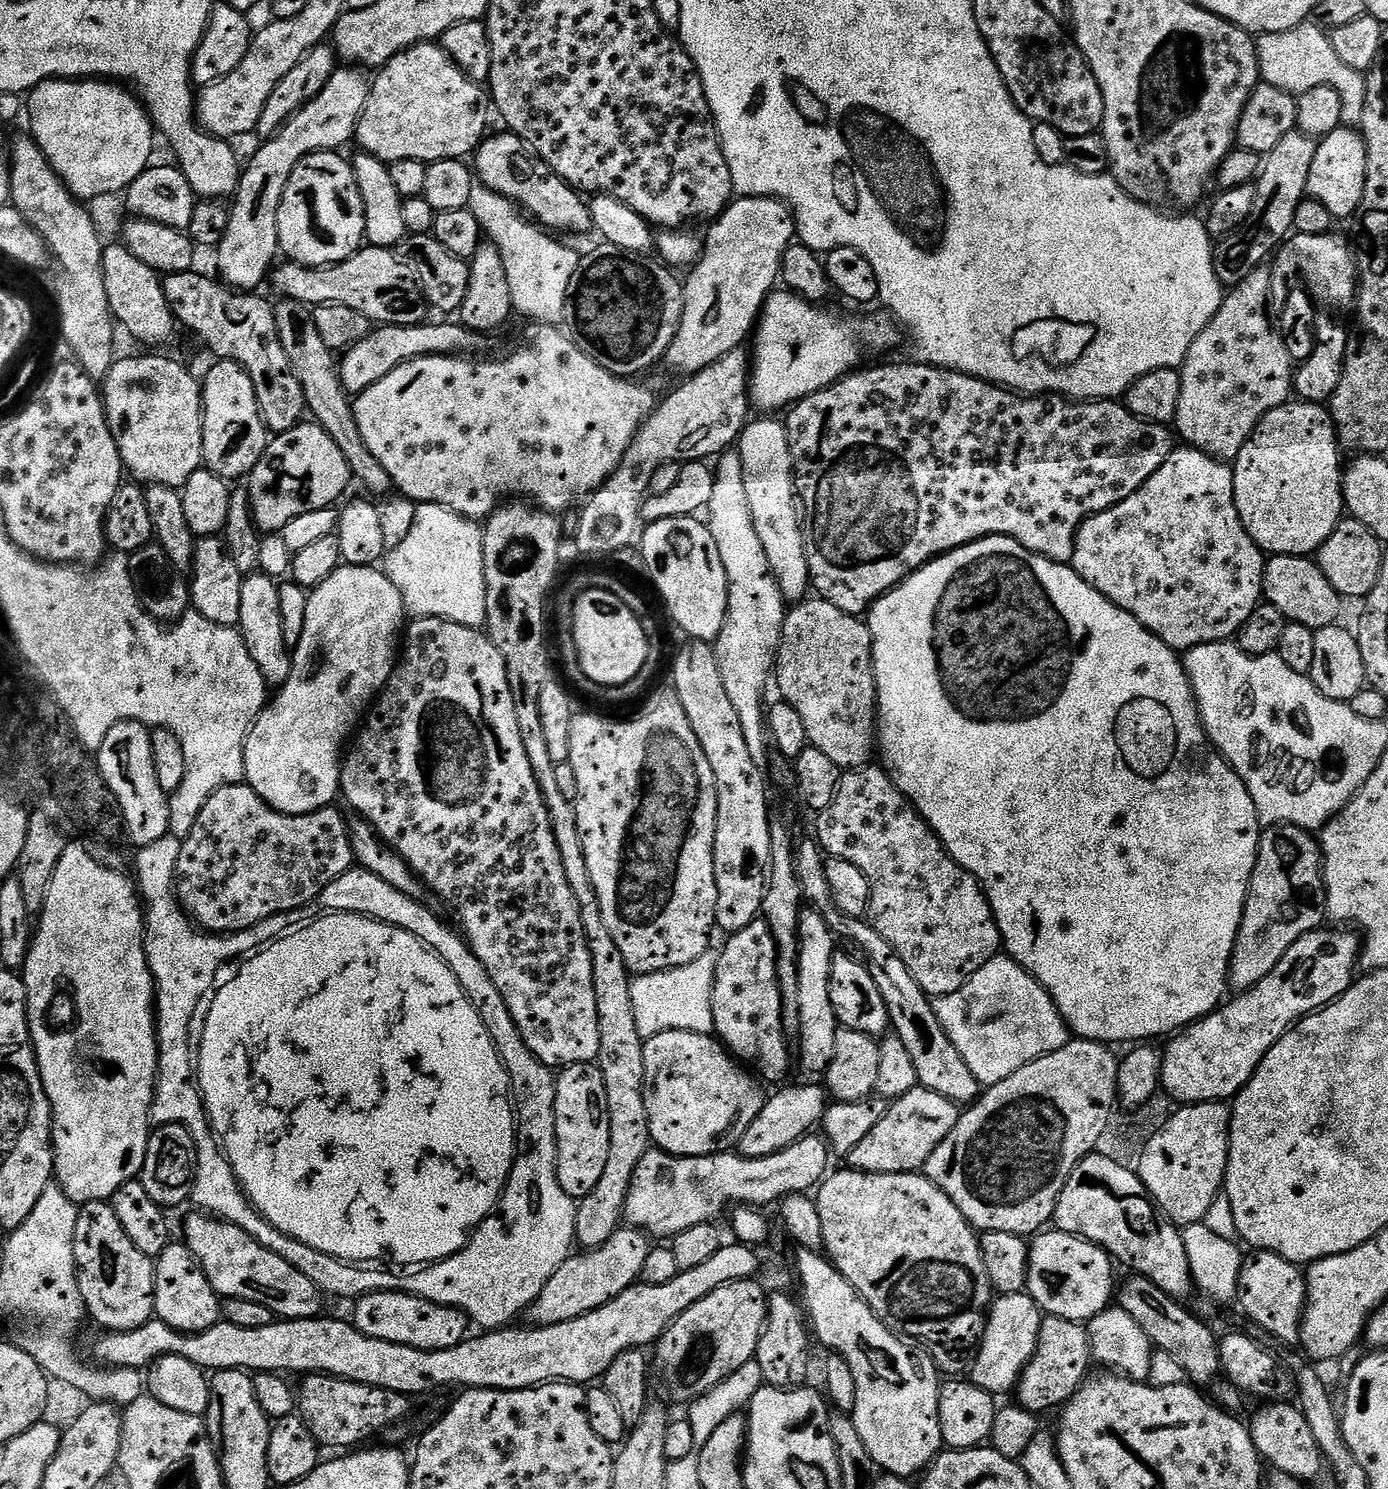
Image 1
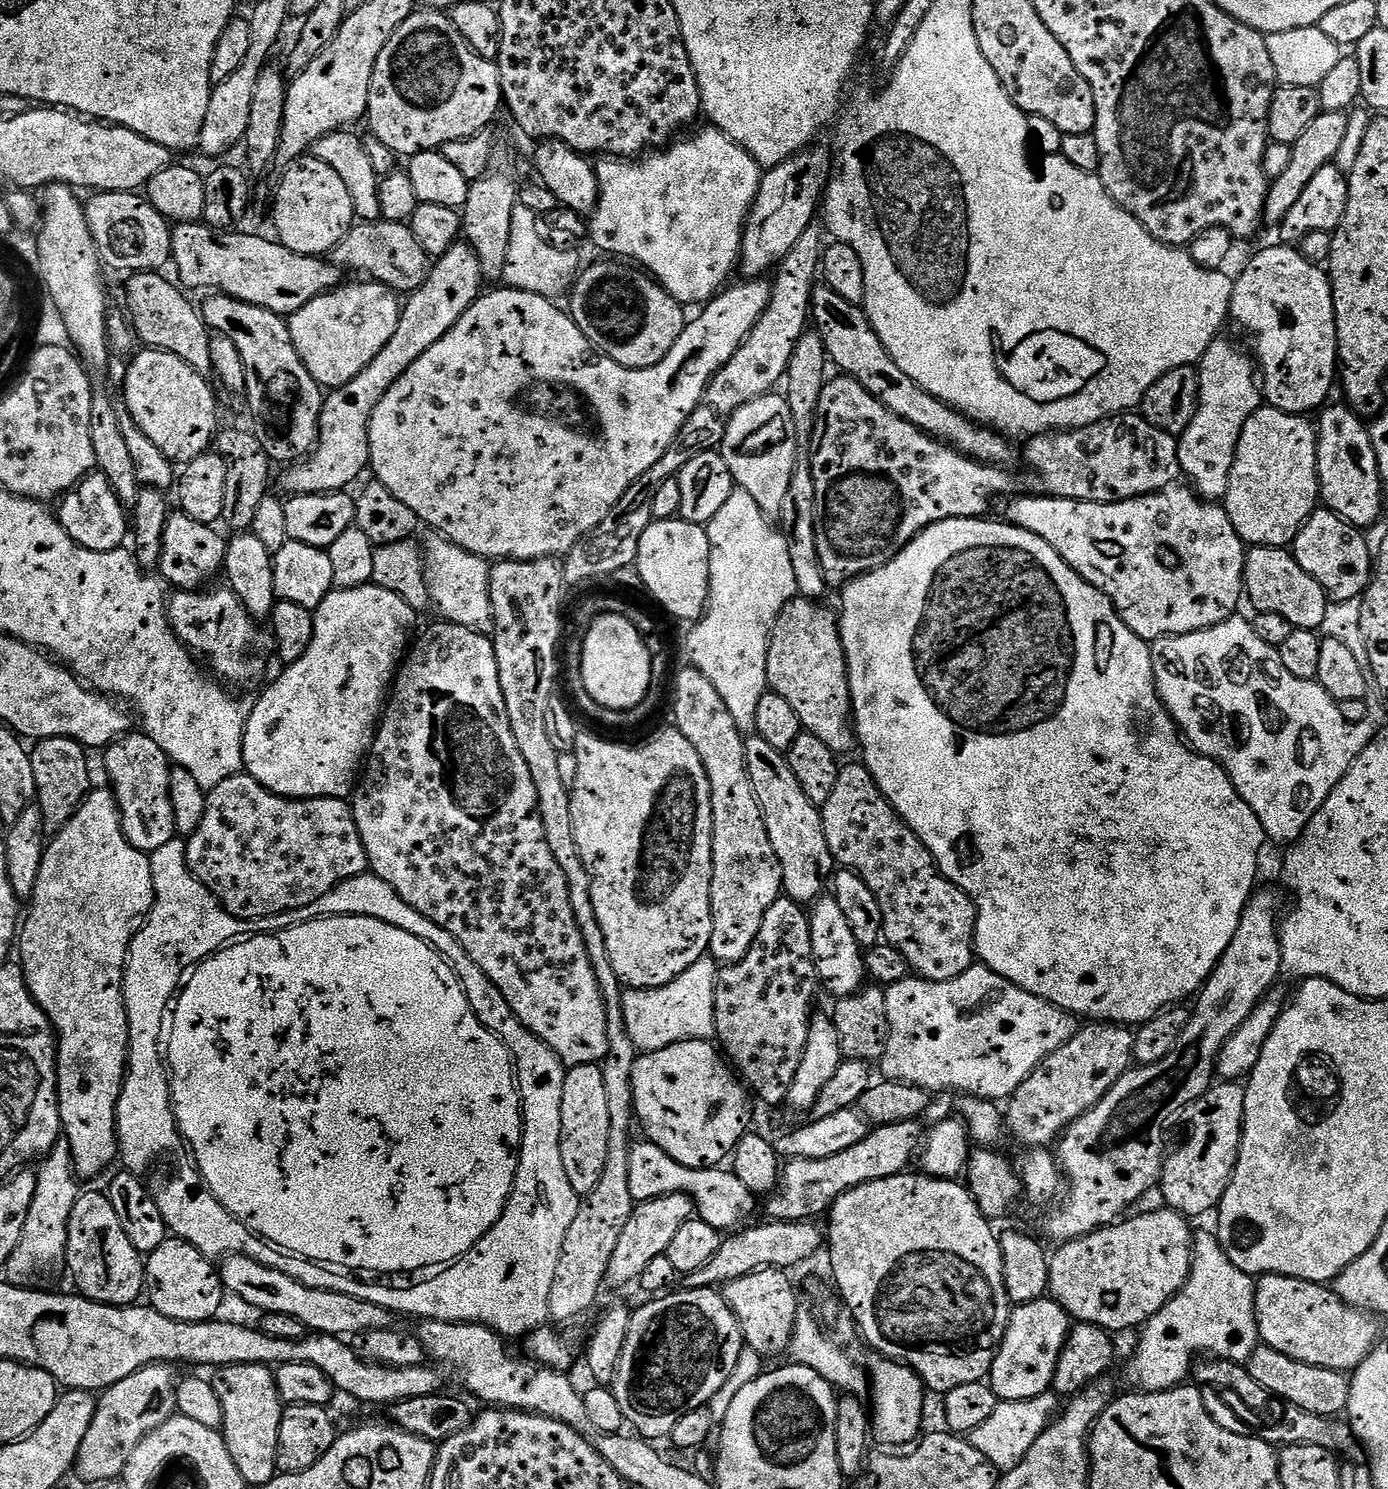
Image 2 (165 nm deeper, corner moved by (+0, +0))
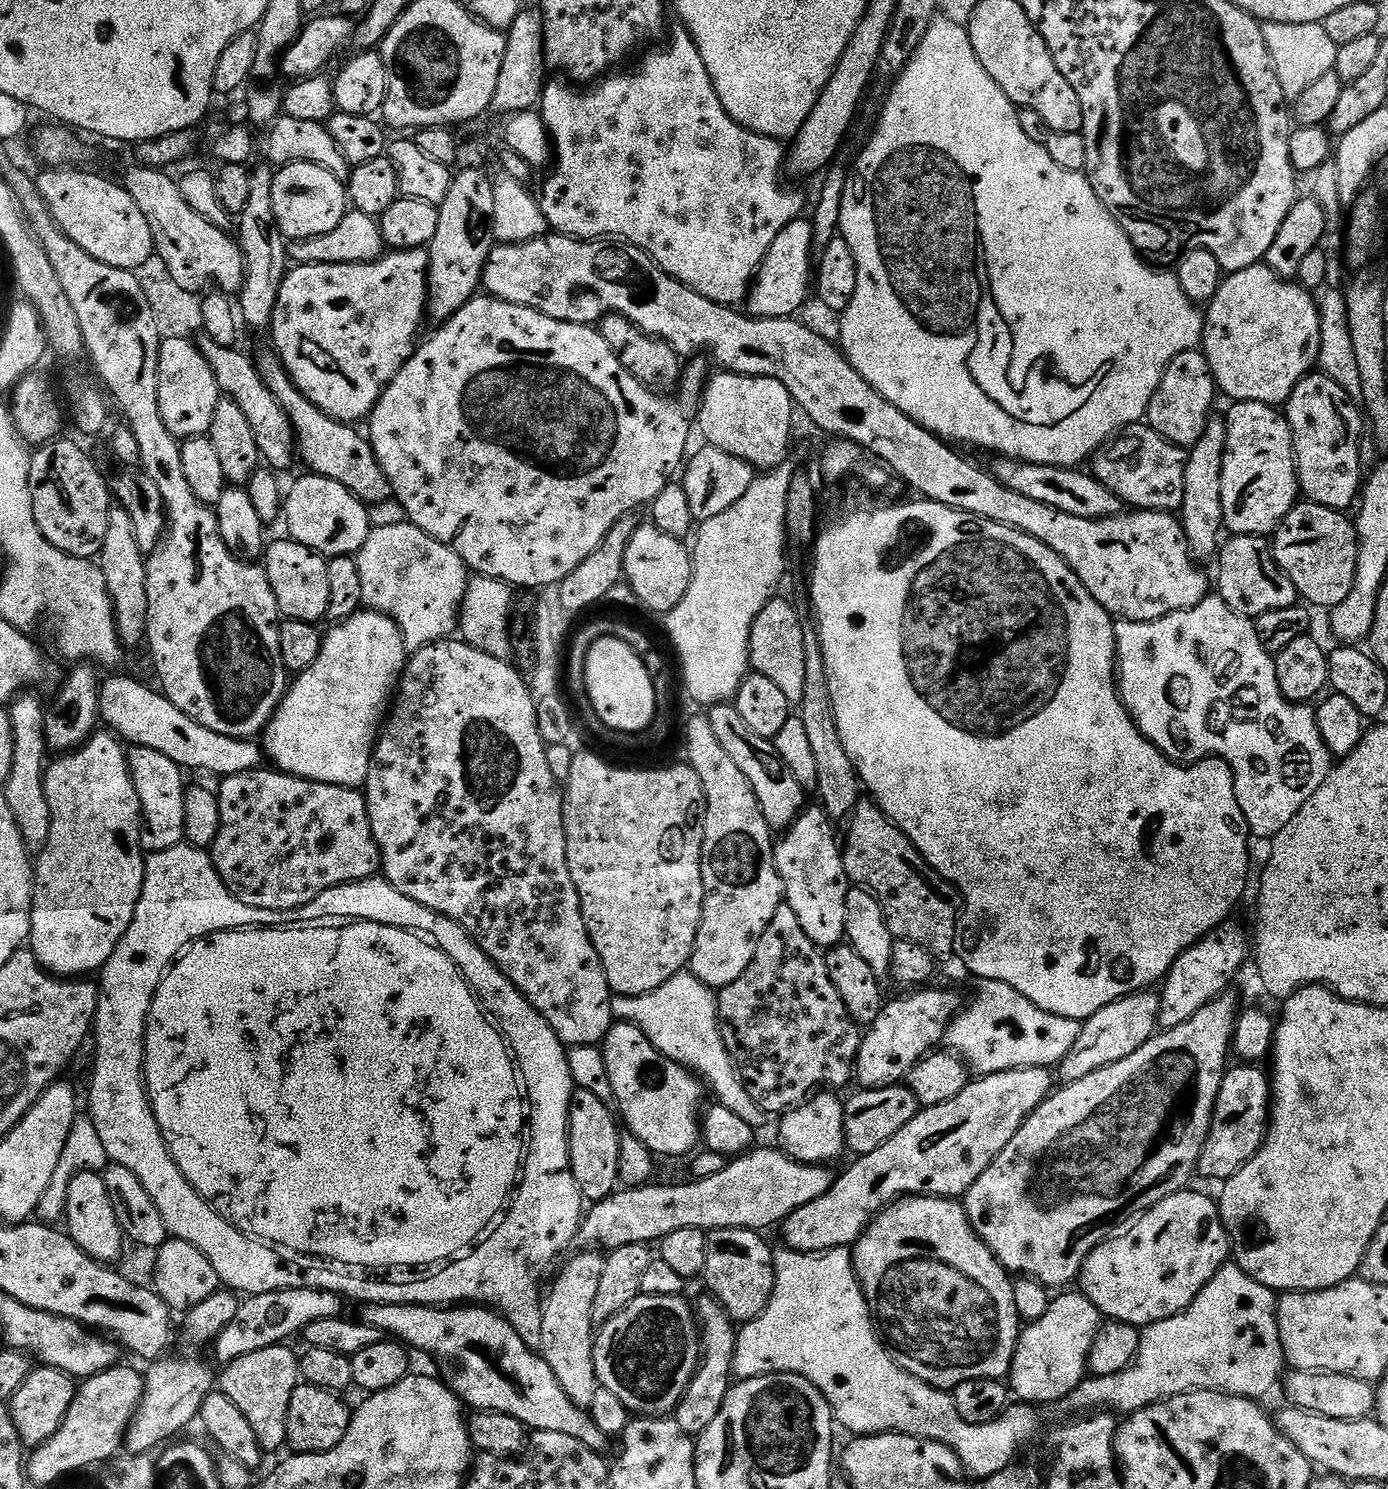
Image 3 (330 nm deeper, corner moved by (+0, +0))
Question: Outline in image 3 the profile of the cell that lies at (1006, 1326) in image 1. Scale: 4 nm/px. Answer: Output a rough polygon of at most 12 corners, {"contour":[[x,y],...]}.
{"contour":[[1068,1290],[1021,1331],[1010,1392],[1055,1405],[1086,1379],[1101,1314]]}

